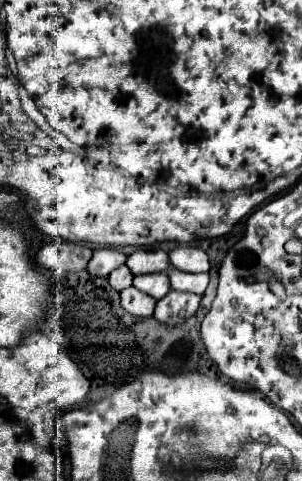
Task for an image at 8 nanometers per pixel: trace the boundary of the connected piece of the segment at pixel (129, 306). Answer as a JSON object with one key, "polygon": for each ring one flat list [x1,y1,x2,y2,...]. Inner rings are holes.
{"polygon":[[127,287,121,291,121,305,137,317,151,317,153,309,155,309,157,299,149,297,147,293,135,289,135,287]]}

